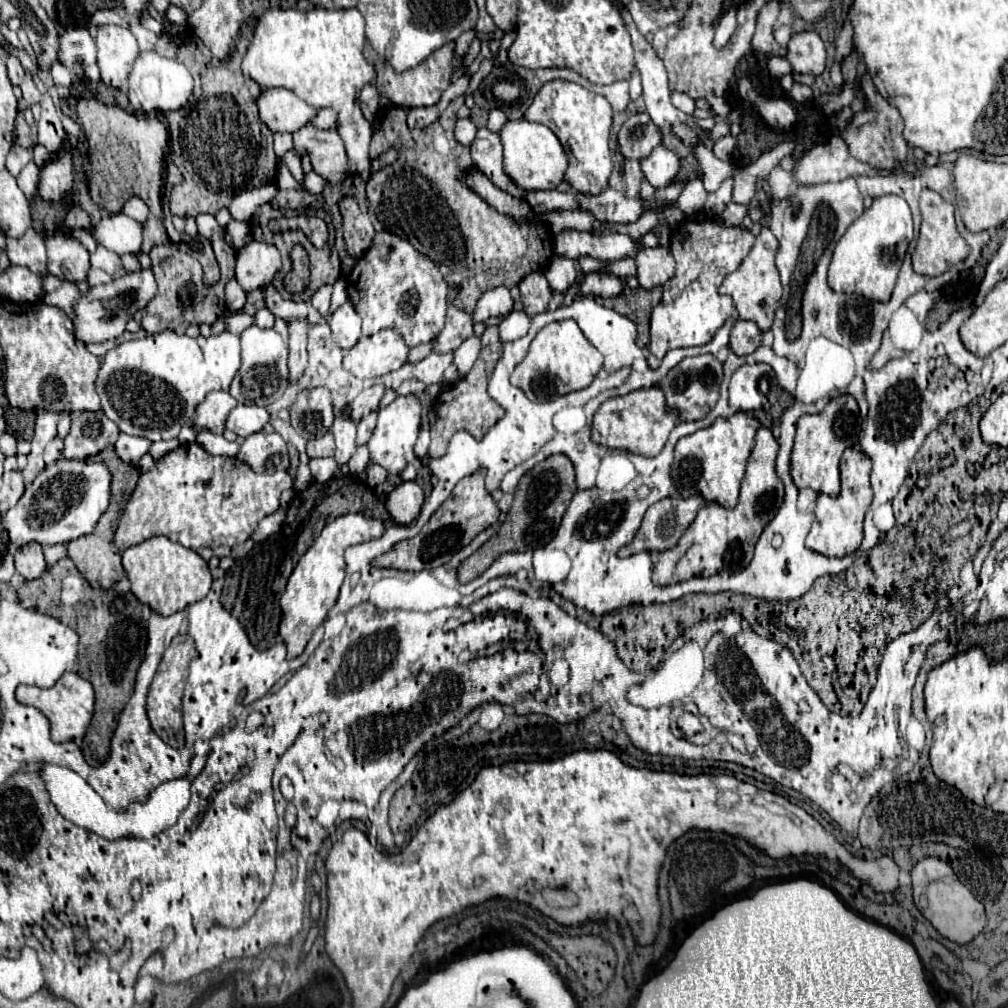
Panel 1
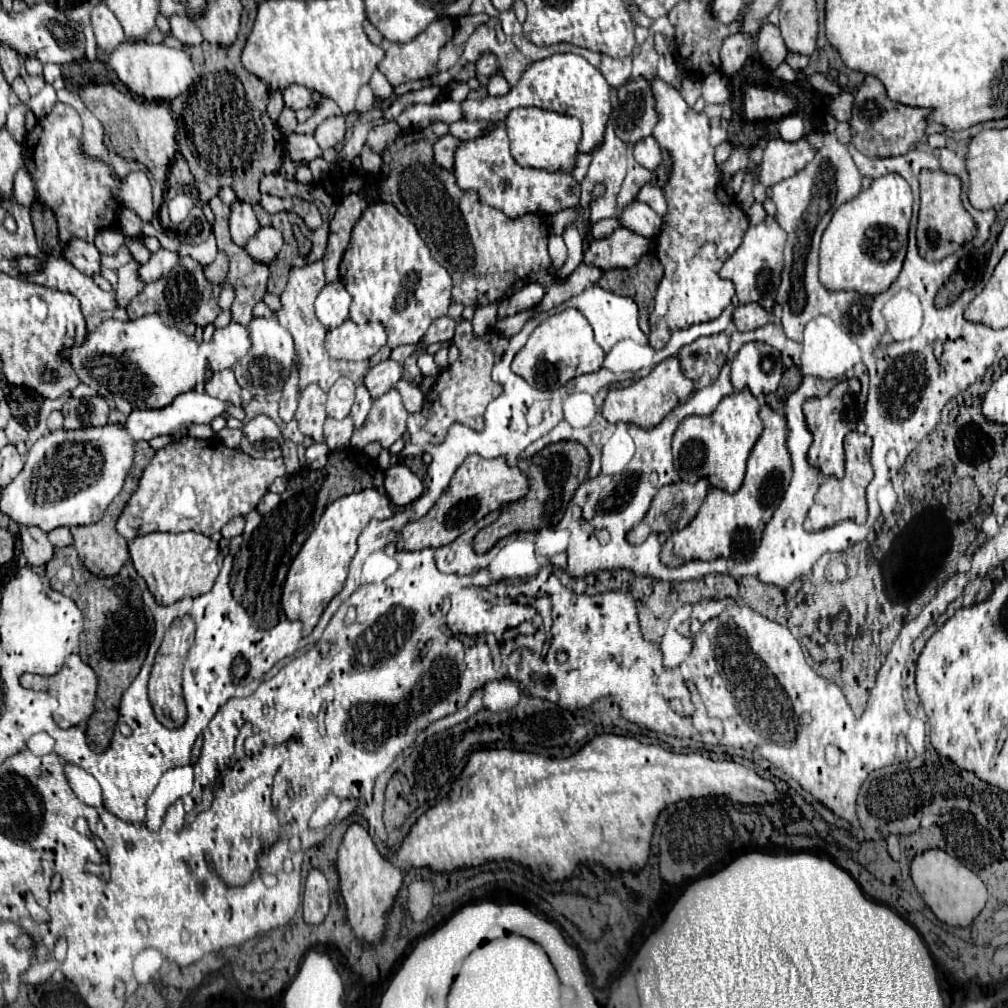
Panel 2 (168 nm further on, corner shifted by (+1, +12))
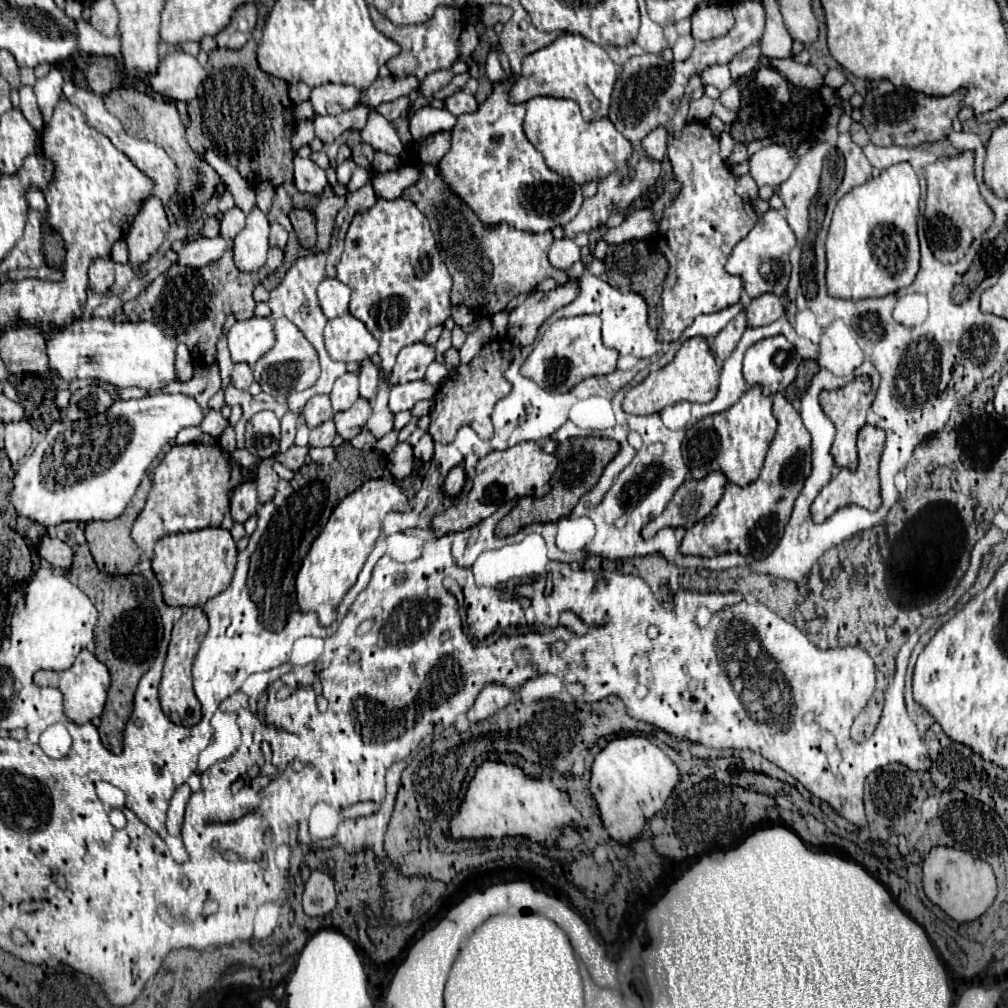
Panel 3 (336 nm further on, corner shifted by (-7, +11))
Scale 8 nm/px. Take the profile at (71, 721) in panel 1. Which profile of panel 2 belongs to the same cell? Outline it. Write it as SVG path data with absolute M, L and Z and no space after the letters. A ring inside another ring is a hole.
M70 655L62 667L62 671L58 671L56 675L50 677L42 677L42 675L32 675L32 673L24 673L20 677L20 685L26 689L42 689L48 695L52 695L58 701L58 707L54 711L54 721L58 727L68 729L74 725L80 725L82 721L88 721L88 717L94 711L94 699L96 699L96 675L92 671L92 667L88 667L78 655Z

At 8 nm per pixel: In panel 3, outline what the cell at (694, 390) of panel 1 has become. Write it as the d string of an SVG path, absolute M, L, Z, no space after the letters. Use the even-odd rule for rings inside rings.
M742 310L736 318L732 318L732 320L728 322L728 326L726 326L724 330L720 330L720 334L718 334L718 336L712 340L712 344L710 344L710 348L716 352L718 358L724 360L724 358L728 358L728 356L732 354L732 350L736 348L736 344L738 344L740 338L742 338L746 326L748 326L748 322L746 322L746 312Z

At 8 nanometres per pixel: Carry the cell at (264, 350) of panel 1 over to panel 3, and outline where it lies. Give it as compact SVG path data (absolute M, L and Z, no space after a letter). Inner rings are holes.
M288 318L274 320L274 330L276 330L276 346L254 364L256 382L262 386L264 392L272 396L288 396L290 392L310 388L320 374L316 350L306 340L306 336L296 328L296 324L292 324Z

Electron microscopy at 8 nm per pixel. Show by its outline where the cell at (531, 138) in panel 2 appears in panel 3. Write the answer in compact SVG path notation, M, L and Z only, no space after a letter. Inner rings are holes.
M534 96L526 102L524 132L532 146L544 156L548 168L564 178L572 178L576 184L600 182L628 164L634 152L630 140L626 140L608 118L584 120L580 106L574 100L554 96Z

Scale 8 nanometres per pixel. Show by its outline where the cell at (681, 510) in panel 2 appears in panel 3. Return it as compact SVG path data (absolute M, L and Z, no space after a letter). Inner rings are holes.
M710 472L702 480L686 480L676 490L666 510L644 526L642 536L648 540L666 526L692 528L696 522L708 516L710 510L720 502L726 482L728 480L722 472Z

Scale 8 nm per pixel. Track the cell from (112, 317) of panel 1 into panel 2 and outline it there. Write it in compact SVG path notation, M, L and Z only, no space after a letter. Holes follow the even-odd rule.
M160 249L158 253L152 253L150 261L142 265L142 281L154 283L156 279L168 275L176 263L178 263L178 253L174 253L174 251Z

